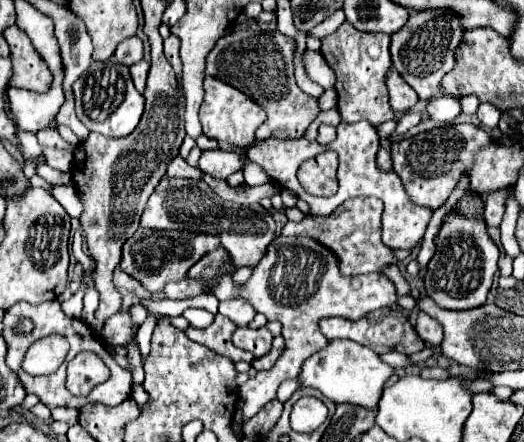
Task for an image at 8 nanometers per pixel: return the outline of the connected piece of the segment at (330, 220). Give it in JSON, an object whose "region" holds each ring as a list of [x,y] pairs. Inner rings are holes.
{"region":[[[354,198],[346,200],[330,216],[306,216],[302,222],[286,222],[282,236],[312,236],[320,240],[330,252],[336,252],[340,260],[342,276],[360,276],[376,272],[380,274],[384,266],[398,264],[394,250],[380,240],[380,214],[382,204],[376,198]]]}

